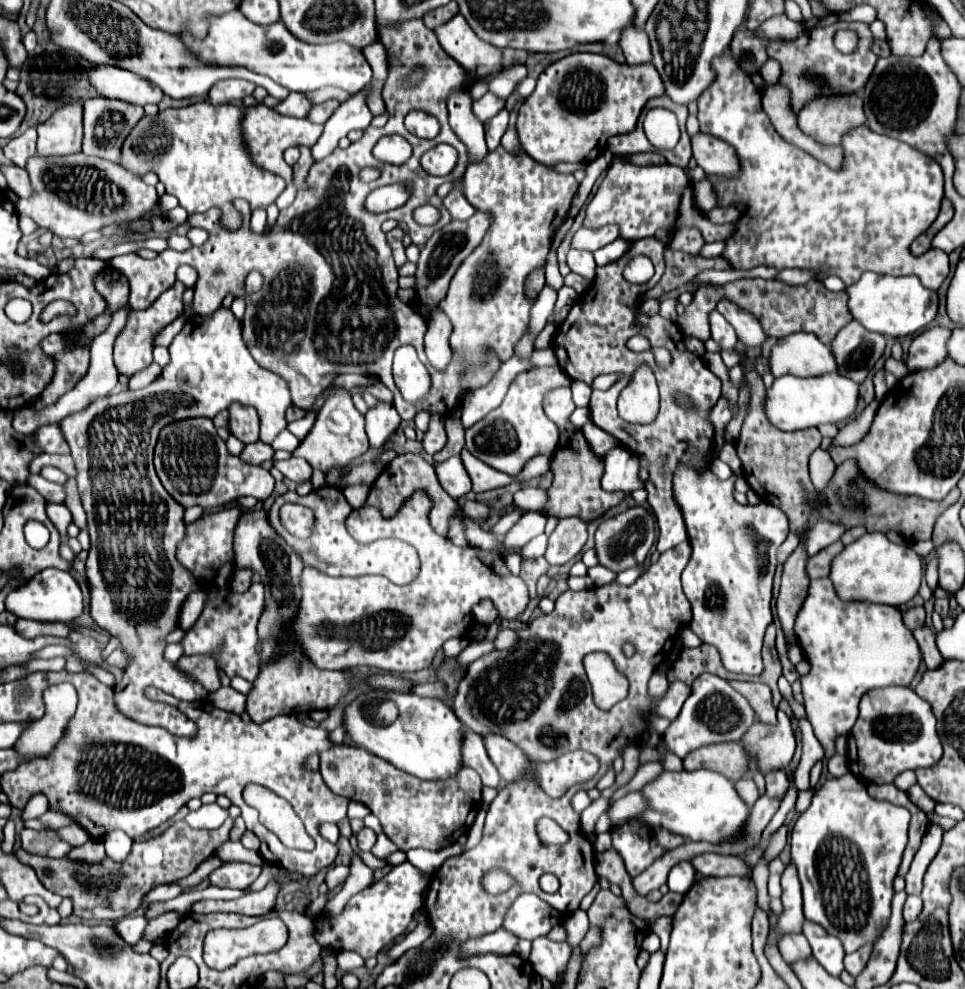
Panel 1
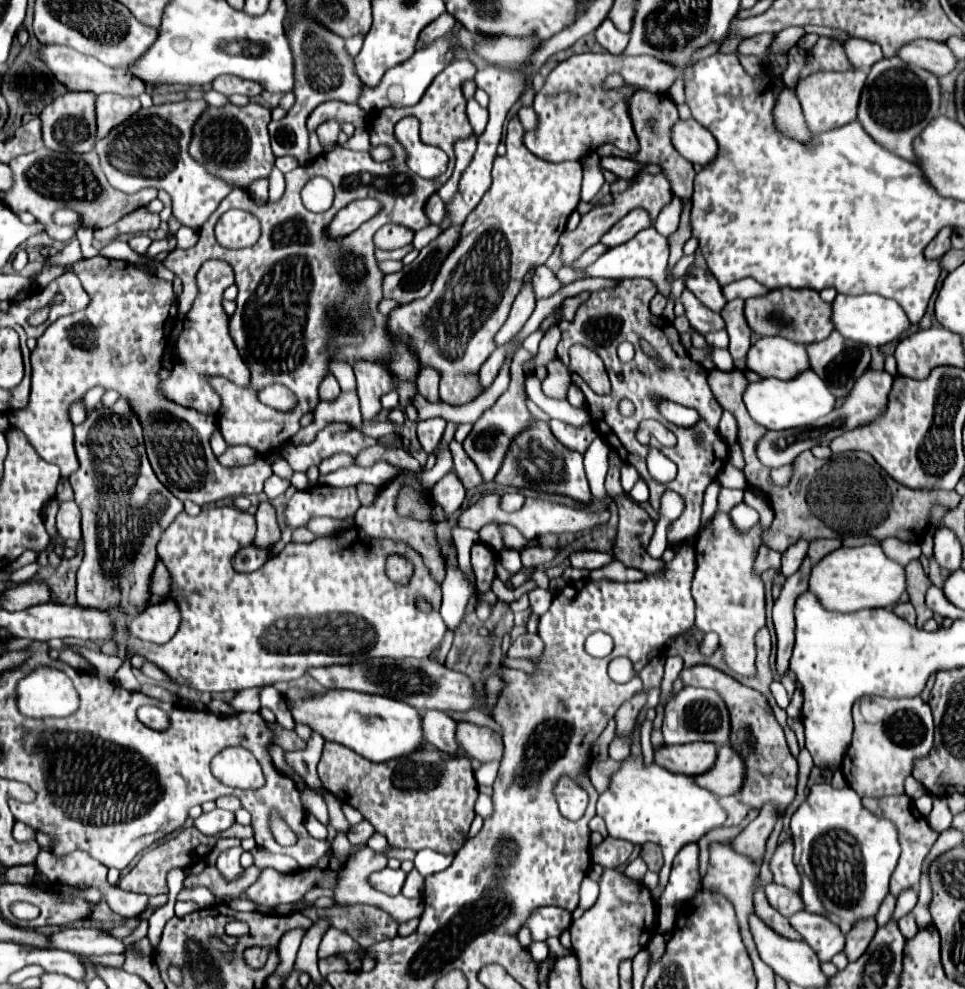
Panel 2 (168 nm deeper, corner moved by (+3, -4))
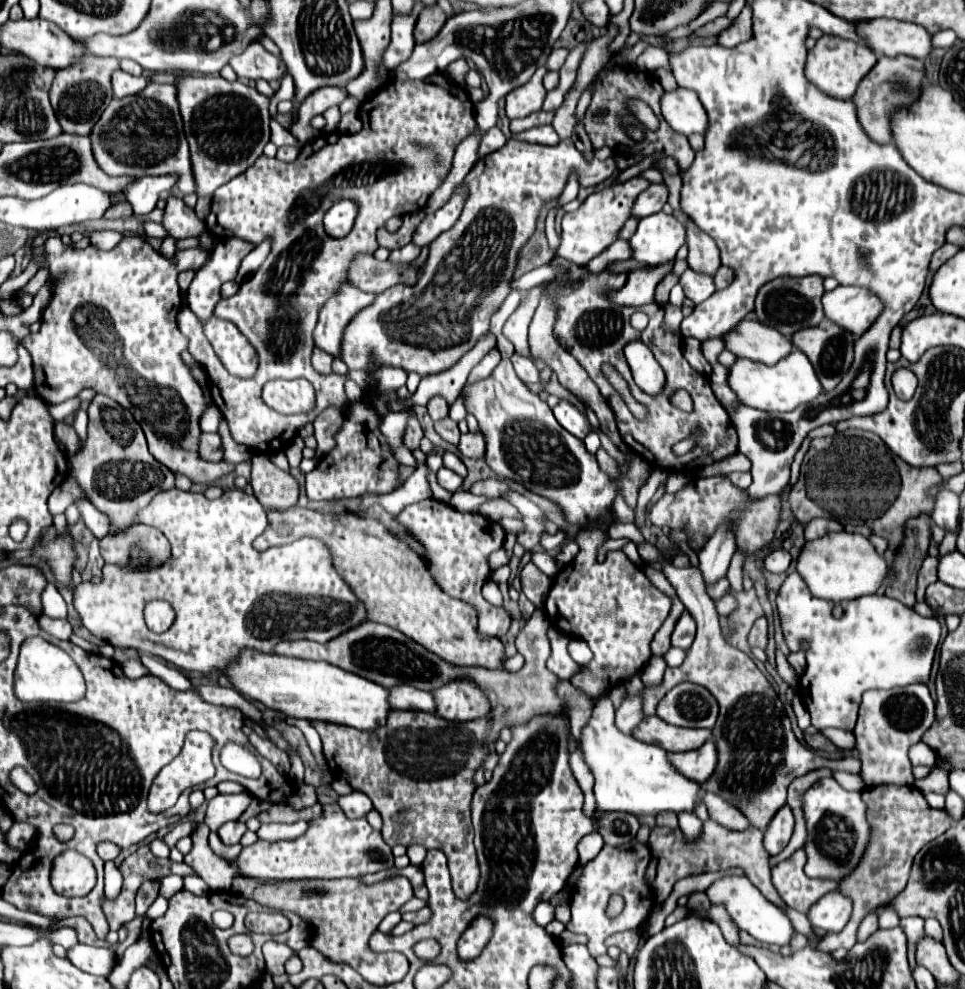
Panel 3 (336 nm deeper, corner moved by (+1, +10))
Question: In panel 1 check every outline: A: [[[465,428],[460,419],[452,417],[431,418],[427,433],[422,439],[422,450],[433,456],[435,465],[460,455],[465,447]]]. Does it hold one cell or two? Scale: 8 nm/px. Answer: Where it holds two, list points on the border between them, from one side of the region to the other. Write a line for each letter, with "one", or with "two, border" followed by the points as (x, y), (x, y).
A: two, border (446, 417), (443, 425), (446, 441), (432, 455)

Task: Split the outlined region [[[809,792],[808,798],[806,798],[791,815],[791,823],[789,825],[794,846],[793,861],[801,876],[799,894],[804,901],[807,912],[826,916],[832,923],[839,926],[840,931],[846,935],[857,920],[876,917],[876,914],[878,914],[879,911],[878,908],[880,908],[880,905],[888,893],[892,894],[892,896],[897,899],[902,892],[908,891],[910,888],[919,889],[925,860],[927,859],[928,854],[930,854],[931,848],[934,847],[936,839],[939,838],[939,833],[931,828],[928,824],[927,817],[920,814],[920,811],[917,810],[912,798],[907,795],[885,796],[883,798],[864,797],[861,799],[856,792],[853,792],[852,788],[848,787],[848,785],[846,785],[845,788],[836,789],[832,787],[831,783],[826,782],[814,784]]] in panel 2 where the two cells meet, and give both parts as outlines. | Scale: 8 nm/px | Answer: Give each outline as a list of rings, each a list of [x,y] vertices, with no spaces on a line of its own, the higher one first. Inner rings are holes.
[[[816,783],[810,788],[808,798],[791,815],[793,861],[801,876],[799,894],[807,912],[826,916],[847,934],[857,920],[876,917],[883,900],[889,893],[889,880],[900,856],[900,843],[896,826],[875,816],[864,808],[860,796],[852,788],[833,788],[831,783]]]
[[[907,795],[885,796],[883,798],[864,797],[861,801],[866,810],[875,816],[890,820],[898,831],[901,851],[896,868],[889,880],[889,893],[897,899],[902,892],[908,891],[910,888],[918,890],[925,860],[930,854],[931,848],[934,847],[936,839],[939,838],[939,833],[931,828],[927,817],[920,814],[912,798]]]

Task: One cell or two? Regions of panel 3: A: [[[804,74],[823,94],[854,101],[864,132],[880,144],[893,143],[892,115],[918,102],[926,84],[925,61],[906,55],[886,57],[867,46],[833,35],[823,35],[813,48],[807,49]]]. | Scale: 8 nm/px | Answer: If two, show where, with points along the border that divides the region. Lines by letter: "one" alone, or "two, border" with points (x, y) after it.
A: two, border (878, 54), (875, 64), (858, 83), (851, 98), (852, 100)

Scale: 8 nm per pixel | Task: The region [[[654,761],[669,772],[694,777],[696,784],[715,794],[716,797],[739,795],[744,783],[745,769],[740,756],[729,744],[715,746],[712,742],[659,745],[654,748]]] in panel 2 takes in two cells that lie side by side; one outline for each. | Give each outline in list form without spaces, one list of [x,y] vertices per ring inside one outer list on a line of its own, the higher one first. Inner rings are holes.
[[[712,742],[659,745],[654,748],[654,761],[669,772],[698,776],[712,768],[717,746]]]
[[[726,743],[717,747],[716,761],[712,768],[695,776],[694,780],[716,797],[726,797],[739,795],[744,775],[745,769],[740,756]]]

